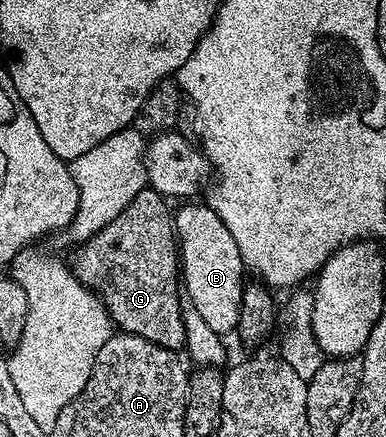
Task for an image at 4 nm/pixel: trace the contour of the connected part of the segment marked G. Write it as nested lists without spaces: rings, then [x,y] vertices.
[[[150,188],[136,189],[133,200],[129,200],[127,207],[117,216],[113,216],[113,220],[109,220],[109,224],[105,224],[105,228],[101,228],[101,232],[97,232],[91,238],[82,239],[82,241],[76,245],[79,247],[76,248],[75,255],[72,256],[71,262],[69,258],[69,270],[70,273],[71,270],[75,273],[75,278],[81,285],[88,286],[91,290],[96,290],[96,292],[103,297],[103,302],[101,302],[102,309],[106,310],[107,314],[111,317],[112,323],[114,323],[122,333],[141,336],[145,340],[149,340],[166,350],[179,352],[187,345],[187,341],[185,340],[185,320],[183,319],[184,299],[181,297],[181,259],[175,236],[173,210],[172,207],[169,208],[167,205],[169,205],[168,199],[158,194],[157,191]]]

